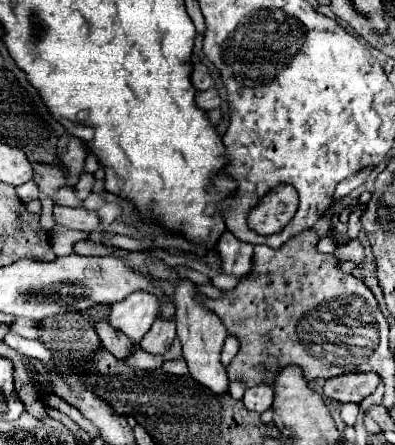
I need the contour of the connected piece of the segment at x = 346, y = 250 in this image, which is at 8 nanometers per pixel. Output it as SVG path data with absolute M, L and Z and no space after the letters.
M350 240L348 244L342 244L342 246L338 246L338 250L334 252L340 260L352 260L352 262L356 262L356 264L360 264L360 262L364 262L364 246L358 242L358 240Z

